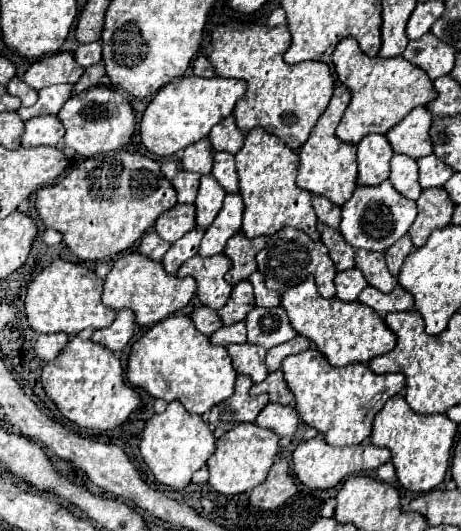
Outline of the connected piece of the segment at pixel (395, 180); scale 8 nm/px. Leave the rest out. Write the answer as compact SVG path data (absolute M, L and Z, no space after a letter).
M394 155L390 161L390 177L392 187L406 199L416 201L422 189L418 187L418 165L414 159L406 155Z

